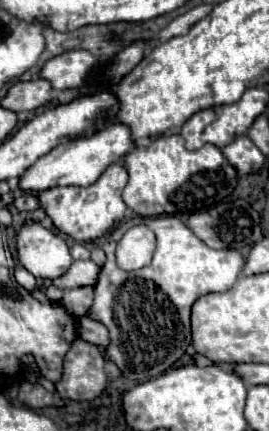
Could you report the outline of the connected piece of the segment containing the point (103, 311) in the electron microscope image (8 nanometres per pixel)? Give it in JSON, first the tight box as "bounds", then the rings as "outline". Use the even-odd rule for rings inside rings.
{"bounds":[87,216,243,382],"outline":[[[135,216],[117,226],[101,246],[107,254],[101,266],[99,280],[95,284],[95,300],[87,312],[91,320],[105,324],[109,330],[109,346],[105,354],[119,366],[123,376],[133,382],[147,382],[167,372],[191,346],[191,306],[197,298],[209,292],[227,292],[241,268],[243,256],[235,250],[211,250],[207,248],[179,216]],[[145,224],[157,236],[157,250],[149,266],[123,272],[115,264],[115,244],[121,234],[135,226]]]}

